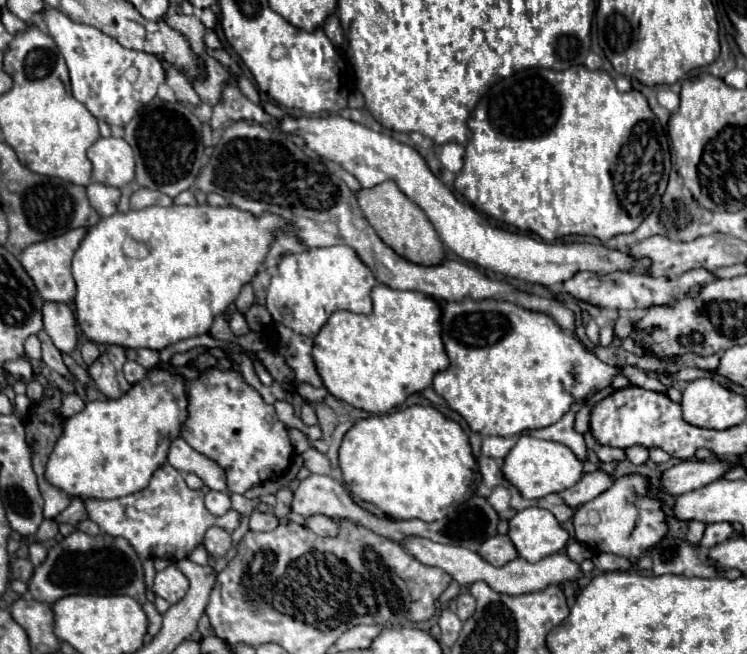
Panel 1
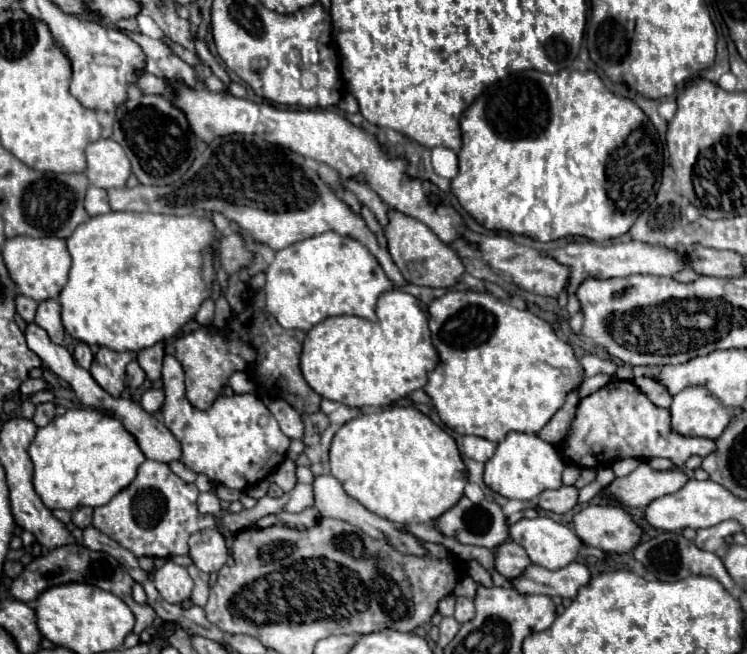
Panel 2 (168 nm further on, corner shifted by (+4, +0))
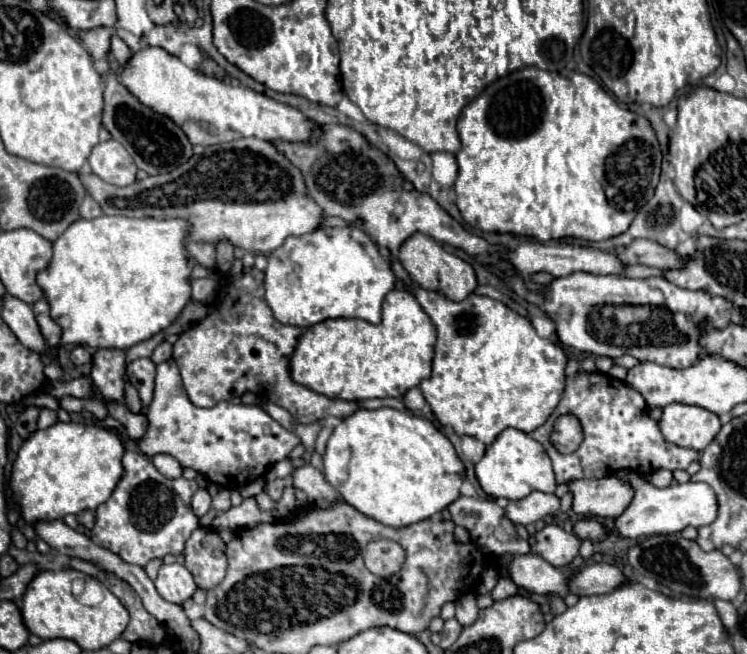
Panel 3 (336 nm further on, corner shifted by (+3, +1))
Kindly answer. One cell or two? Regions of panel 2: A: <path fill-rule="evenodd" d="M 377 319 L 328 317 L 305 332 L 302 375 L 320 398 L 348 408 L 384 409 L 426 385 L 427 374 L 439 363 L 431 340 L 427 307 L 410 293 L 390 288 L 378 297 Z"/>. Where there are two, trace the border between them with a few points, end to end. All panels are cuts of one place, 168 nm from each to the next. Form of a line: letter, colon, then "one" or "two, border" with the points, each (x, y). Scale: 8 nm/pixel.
A: one

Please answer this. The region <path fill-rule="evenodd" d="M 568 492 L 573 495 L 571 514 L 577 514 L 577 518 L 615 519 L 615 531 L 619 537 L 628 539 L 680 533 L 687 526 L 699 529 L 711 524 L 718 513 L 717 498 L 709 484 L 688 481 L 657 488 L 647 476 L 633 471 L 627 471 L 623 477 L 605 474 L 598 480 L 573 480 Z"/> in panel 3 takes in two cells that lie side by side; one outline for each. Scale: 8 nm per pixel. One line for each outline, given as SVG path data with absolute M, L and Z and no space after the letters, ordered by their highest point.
M627 471L625 476L620 477L620 481L634 491L629 506L615 518L614 528L621 538L637 539L650 535L680 533L687 526L694 526L695 529L708 526L717 518L717 498L709 484L688 481L657 488L647 476L633 471Z
M605 474L604 478L598 480L580 479L569 483L569 491L573 495L571 514L577 518L612 518L615 519L624 512L633 498L633 489L623 484L617 475Z

